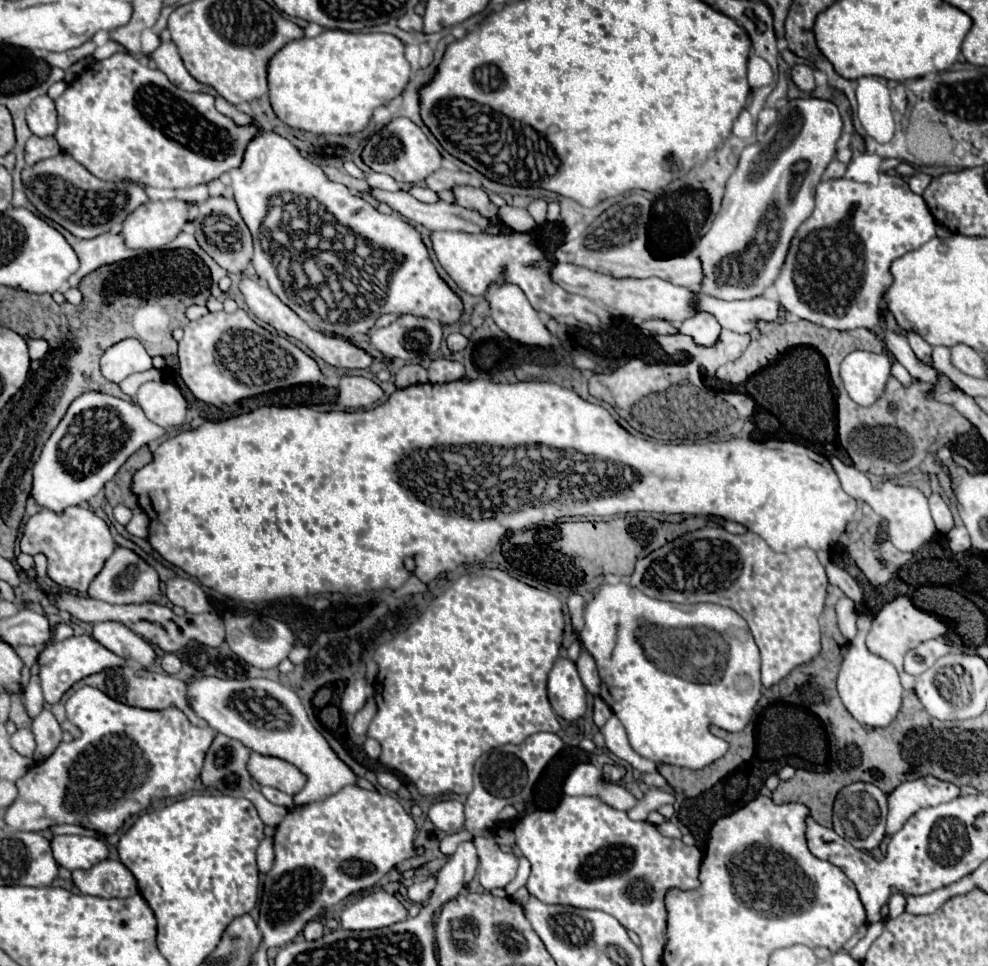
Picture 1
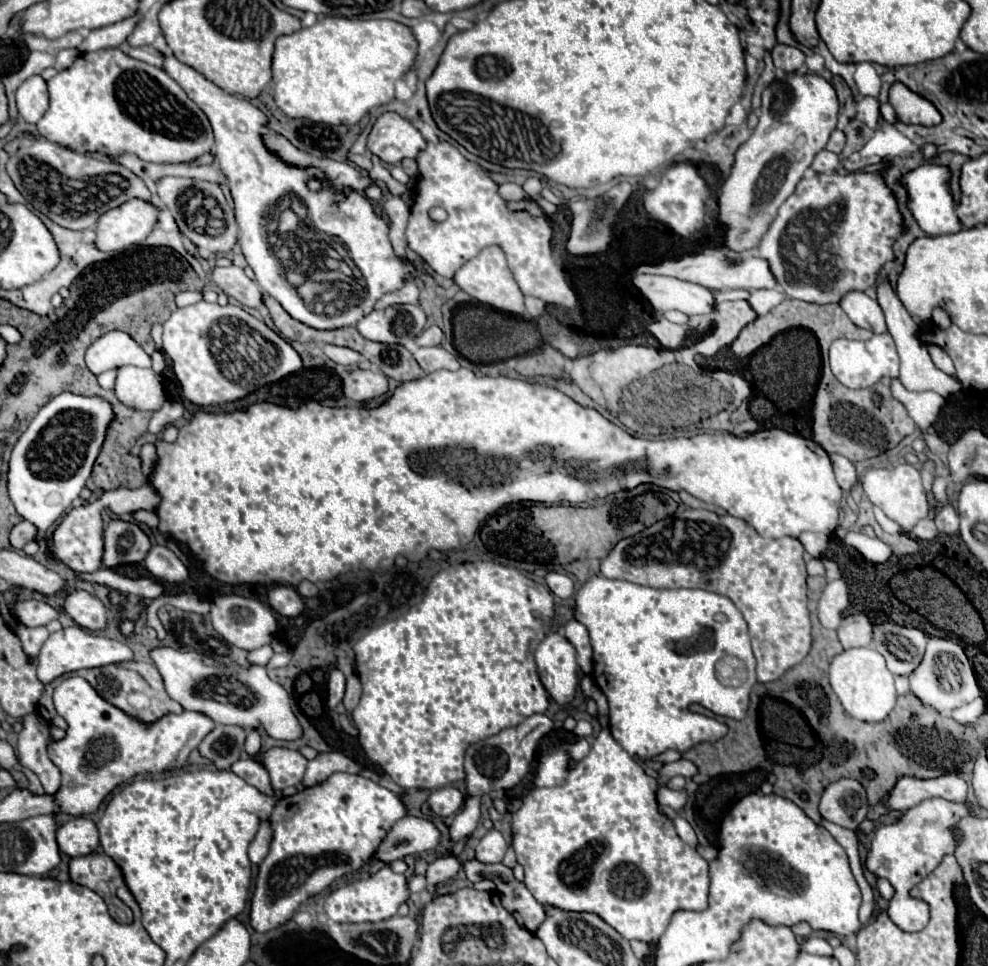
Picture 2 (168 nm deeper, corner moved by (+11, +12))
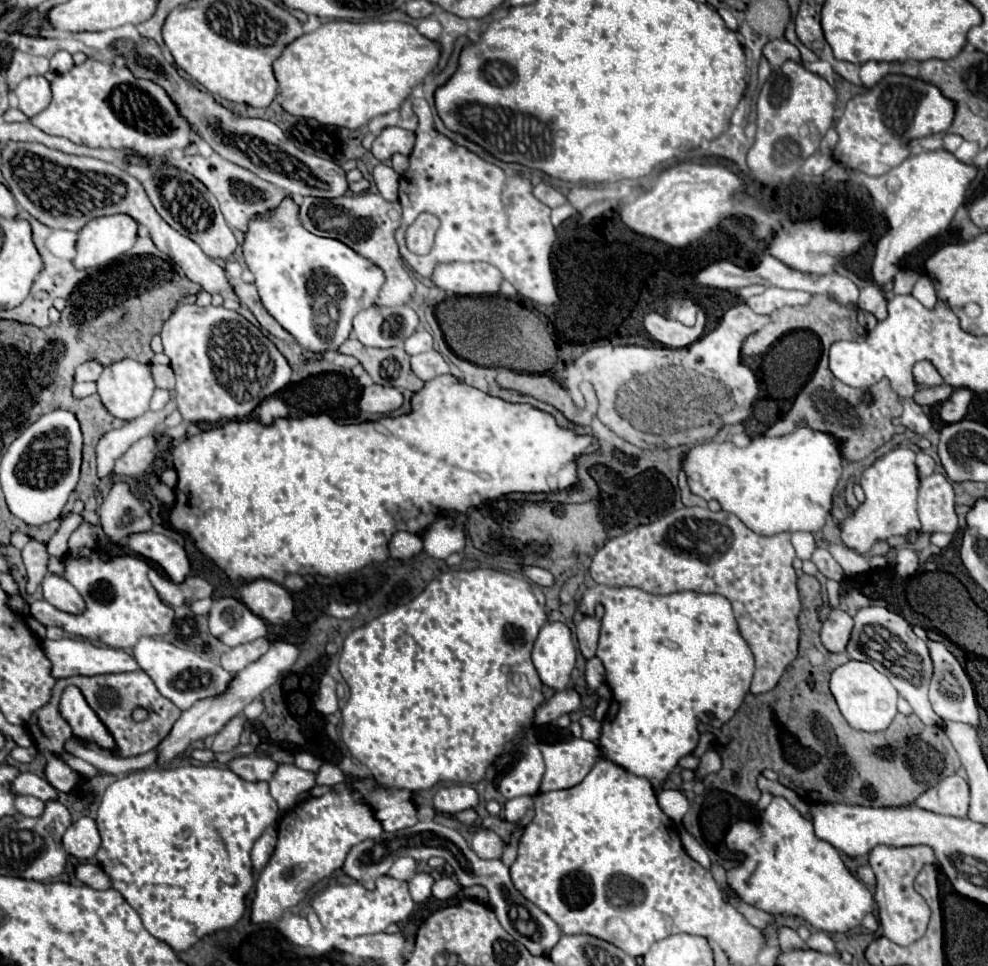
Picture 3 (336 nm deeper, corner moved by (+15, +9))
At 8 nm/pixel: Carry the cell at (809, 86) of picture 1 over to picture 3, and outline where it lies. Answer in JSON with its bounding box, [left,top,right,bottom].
[763,39,801,69]

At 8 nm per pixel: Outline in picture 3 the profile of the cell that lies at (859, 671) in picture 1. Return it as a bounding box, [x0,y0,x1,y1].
[831,661,897,731]

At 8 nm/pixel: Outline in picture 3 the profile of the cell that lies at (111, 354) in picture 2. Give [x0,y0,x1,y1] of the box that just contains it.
[75,359,103,381]

